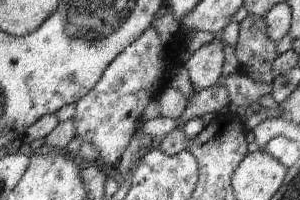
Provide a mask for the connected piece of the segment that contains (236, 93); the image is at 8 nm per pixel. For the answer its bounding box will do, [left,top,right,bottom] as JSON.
[218,73,273,110]

